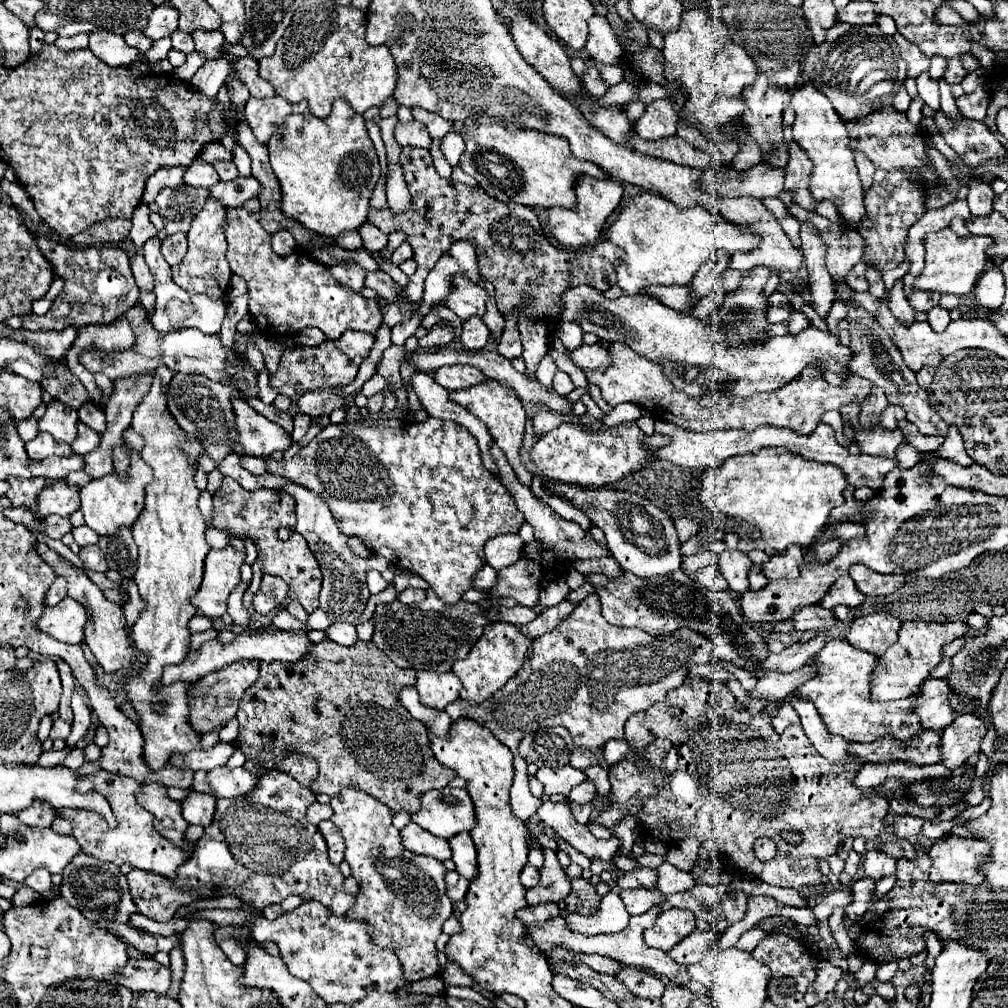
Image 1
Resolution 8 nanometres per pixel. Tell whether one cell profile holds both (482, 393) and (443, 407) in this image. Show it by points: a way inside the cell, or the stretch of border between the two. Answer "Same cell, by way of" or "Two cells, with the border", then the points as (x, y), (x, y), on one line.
Two cells, with the border (450, 391), (450, 399), (453, 402), (463, 406), (463, 408), (472, 412), (486, 424), (494, 443)

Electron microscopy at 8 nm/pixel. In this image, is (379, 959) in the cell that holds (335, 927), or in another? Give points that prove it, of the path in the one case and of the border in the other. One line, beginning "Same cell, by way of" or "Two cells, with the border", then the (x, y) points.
Same cell, by way of (359, 934)

